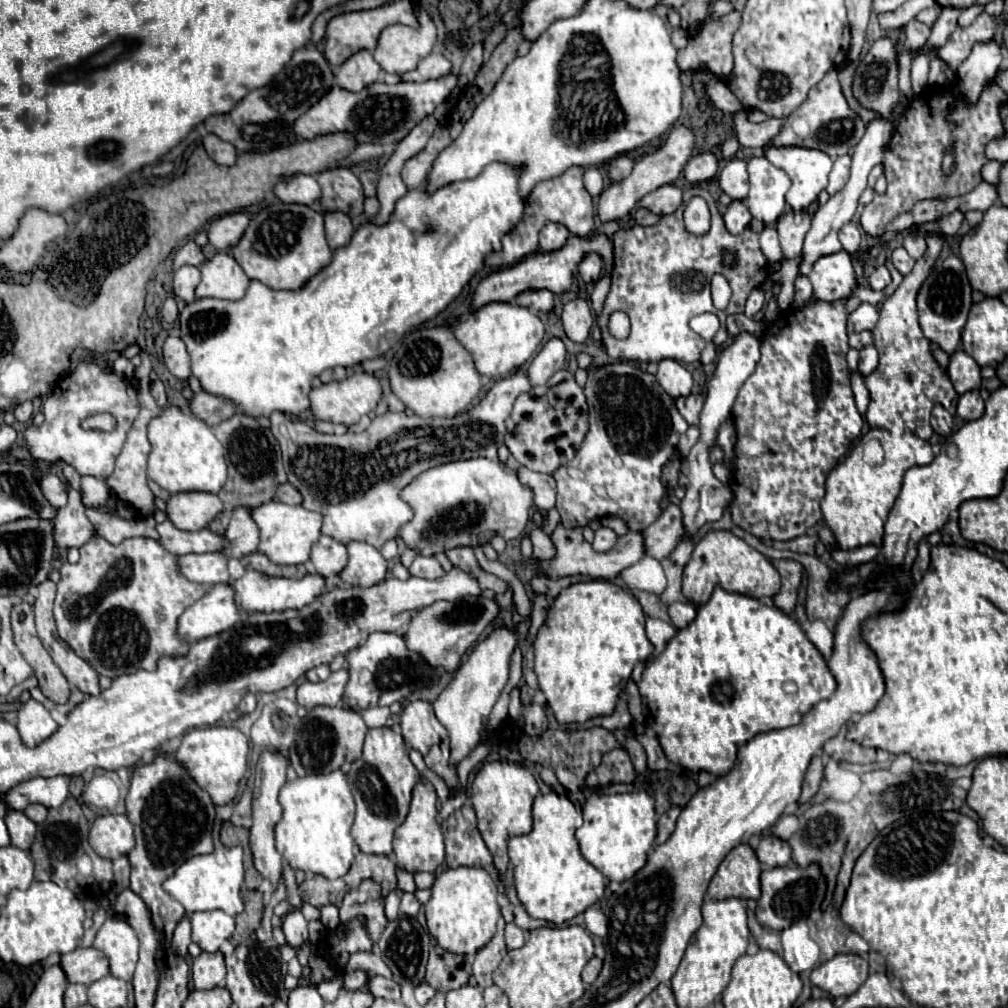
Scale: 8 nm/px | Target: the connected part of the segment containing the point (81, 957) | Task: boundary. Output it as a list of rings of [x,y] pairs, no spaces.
[[[77,948],[69,954],[61,954],[59,966],[67,976],[67,982],[89,986],[95,980],[109,976],[109,962],[97,948]]]

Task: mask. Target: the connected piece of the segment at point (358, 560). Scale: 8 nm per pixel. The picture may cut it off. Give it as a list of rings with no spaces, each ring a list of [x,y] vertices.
[[[363,542],[347,544],[347,566],[341,570],[341,580],[349,586],[373,586],[387,576],[389,562],[379,554],[377,548]]]

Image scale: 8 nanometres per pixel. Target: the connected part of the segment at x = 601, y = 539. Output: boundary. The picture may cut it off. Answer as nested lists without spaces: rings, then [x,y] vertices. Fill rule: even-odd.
[[[599,528],[595,530],[595,540],[593,540],[593,548],[597,552],[605,552],[609,548],[613,548],[613,544],[617,542],[617,534],[609,528]]]

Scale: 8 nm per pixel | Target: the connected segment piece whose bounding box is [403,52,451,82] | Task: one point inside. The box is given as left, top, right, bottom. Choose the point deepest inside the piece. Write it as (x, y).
(429, 69)

